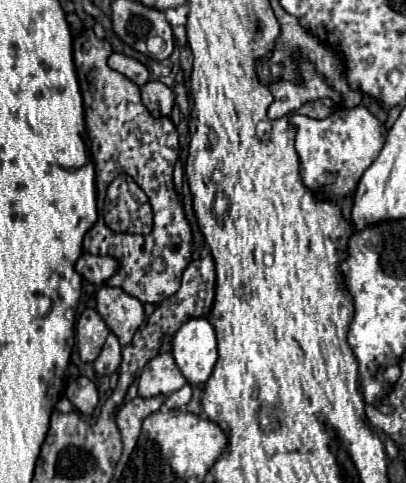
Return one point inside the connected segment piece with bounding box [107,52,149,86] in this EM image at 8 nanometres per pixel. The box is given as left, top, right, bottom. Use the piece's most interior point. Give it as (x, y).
(133, 69)

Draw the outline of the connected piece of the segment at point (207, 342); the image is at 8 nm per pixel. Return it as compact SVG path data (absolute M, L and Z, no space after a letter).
M193 318L179 328L173 338L173 358L189 384L209 380L217 362L217 340L207 318Z

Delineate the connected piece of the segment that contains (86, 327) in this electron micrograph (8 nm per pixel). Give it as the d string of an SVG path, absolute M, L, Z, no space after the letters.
M87 308L76 323L76 344L83 362L95 362L99 356L109 328L95 308Z

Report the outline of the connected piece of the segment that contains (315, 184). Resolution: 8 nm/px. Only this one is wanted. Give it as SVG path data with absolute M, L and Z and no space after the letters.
M365 106L351 110L337 108L323 120L291 114L289 124L295 128L295 148L301 160L303 182L321 198L343 198L355 192L361 174L379 156L387 134L383 124Z

